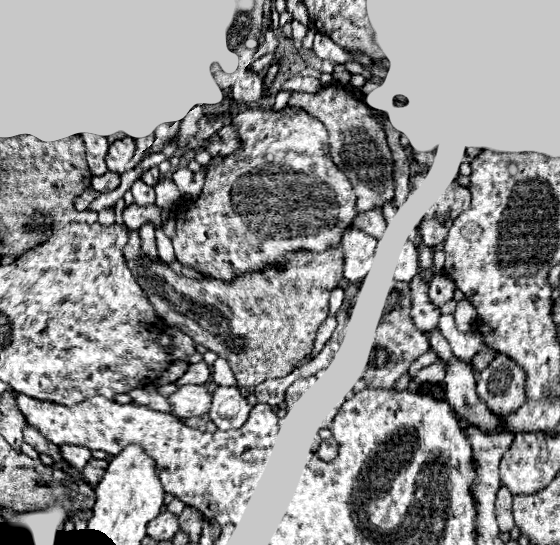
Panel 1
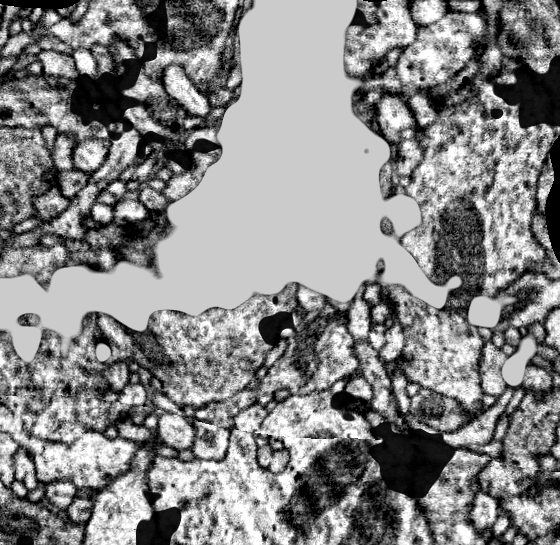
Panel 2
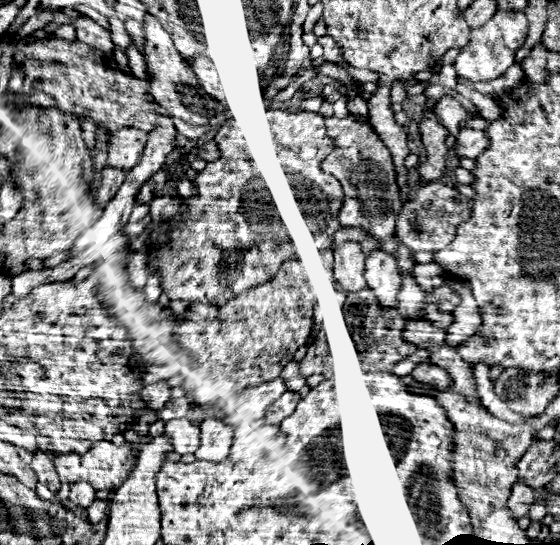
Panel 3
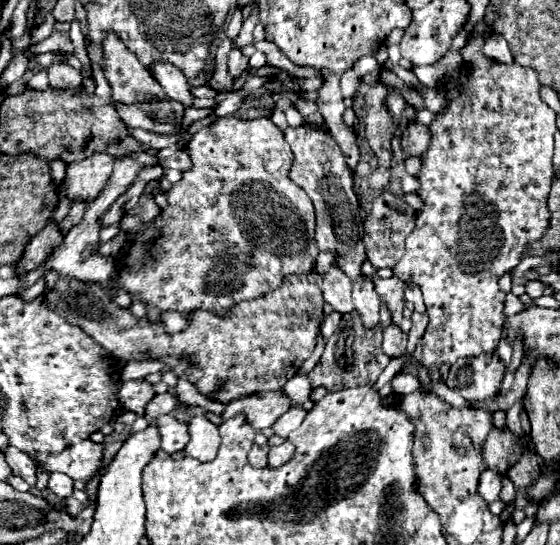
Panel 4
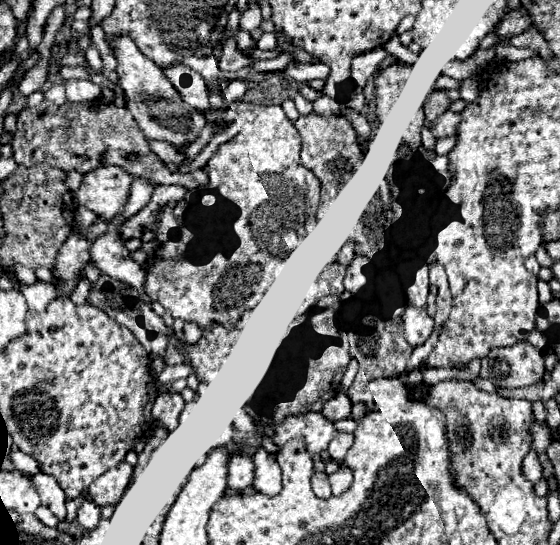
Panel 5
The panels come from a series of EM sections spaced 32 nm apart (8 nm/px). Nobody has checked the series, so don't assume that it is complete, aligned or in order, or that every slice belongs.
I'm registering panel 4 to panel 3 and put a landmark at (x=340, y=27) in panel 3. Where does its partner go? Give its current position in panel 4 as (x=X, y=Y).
(x=280, y=29)

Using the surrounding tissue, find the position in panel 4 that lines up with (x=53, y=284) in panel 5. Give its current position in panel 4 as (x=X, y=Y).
(x=6, y=282)

